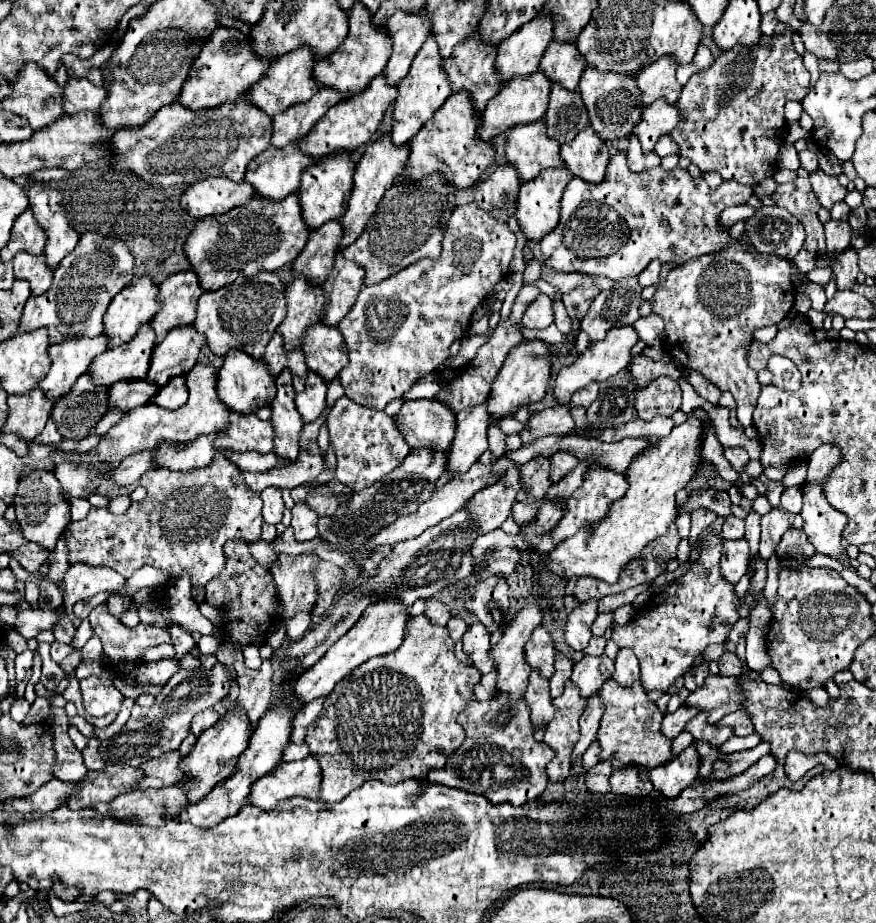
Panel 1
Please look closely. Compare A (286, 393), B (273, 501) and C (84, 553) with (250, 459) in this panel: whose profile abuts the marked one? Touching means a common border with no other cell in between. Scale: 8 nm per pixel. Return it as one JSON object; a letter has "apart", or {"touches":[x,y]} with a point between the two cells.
{"A":{"touches":[280,458]},"B":"apart","C":{"touches":[232,462]}}

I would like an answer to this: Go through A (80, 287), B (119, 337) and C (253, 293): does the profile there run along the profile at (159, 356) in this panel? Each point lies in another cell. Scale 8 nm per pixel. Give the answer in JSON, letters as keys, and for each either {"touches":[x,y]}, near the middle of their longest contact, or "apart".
{"A":"apart","B":"apart","C":{"touches":[199,332]}}

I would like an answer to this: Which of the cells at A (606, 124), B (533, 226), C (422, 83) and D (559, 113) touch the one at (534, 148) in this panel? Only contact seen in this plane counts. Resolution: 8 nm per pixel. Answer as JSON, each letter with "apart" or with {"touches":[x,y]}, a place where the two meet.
{"A":"apart","B":{"touches":[541,172]},"C":"apart","D":{"touches":[549,136]}}

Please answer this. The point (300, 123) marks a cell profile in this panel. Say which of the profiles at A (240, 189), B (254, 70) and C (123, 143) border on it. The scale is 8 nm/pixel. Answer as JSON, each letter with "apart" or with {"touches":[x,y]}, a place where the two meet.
{"A":"apart","B":"apart","C":{"touches":[271,131]}}

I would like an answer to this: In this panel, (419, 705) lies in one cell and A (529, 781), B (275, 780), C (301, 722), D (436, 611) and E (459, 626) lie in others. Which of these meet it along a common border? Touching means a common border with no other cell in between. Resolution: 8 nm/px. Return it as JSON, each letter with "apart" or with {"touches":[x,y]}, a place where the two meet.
{"A":{"touches":[460,745]},"B":{"touches":[320,773]},"C":{"touches":[314,721]},"D":{"touches":[433,622]},"E":{"touches":[449,634]}}

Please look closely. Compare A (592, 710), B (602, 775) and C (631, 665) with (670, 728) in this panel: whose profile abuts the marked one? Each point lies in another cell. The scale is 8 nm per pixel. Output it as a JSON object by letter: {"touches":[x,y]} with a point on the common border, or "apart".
{"A":"apart","B":"apart","C":"apart"}

